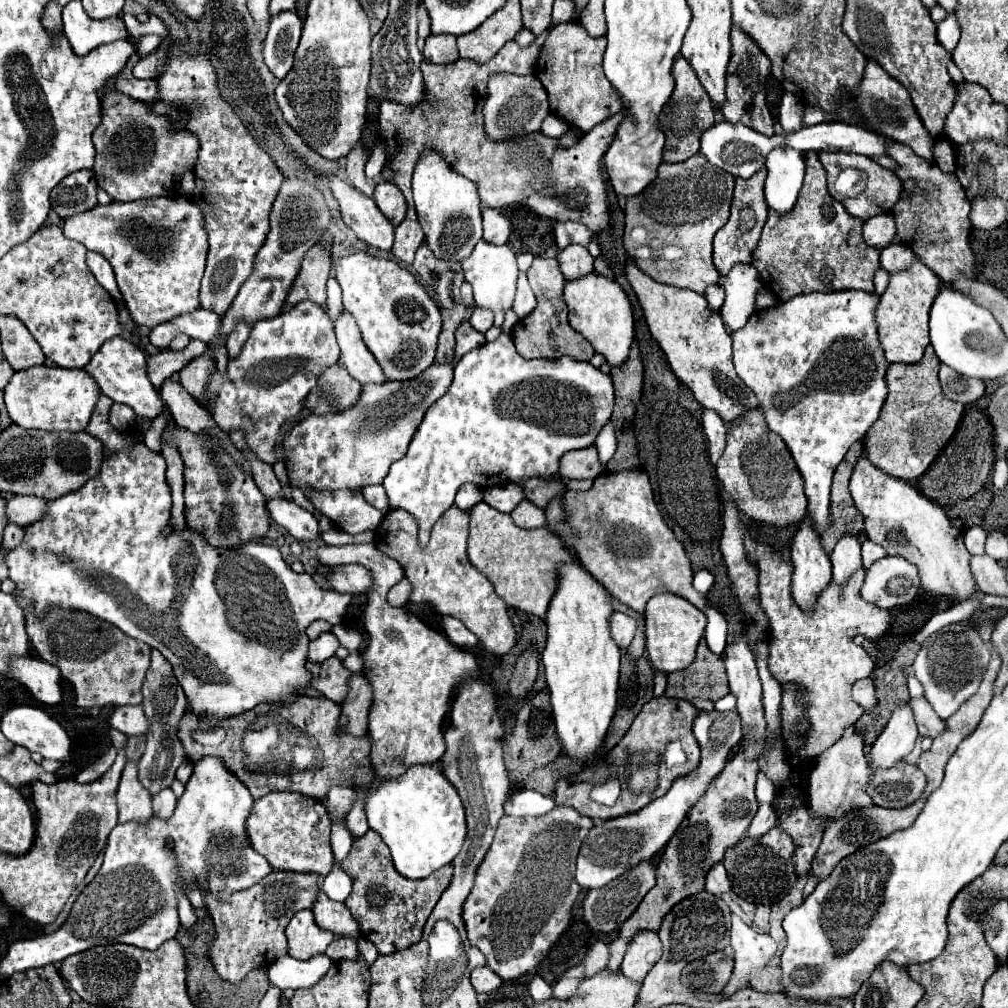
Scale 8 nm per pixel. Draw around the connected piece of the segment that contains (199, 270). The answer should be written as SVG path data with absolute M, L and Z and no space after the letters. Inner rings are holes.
M153 197L131 203L109 203L97 205L85 213L67 217L63 223L65 237L79 241L89 251L101 253L113 267L117 285L123 293L127 309L135 323L155 327L171 321L173 317L193 313L201 307L199 303L199 283L205 271L207 257L207 233L203 225L201 211L187 197Z

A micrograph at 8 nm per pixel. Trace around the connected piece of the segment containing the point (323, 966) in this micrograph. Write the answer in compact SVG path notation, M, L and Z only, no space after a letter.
M315 955L307 961L299 961L293 957L279 957L273 965L269 965L267 975L269 981L279 989L307 989L313 987L331 967L331 959L327 955Z

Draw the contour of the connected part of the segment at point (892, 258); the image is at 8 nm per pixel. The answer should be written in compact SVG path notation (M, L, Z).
M891 245L881 251L881 265L889 273L897 273L901 269L907 269L913 263L913 251L909 245Z

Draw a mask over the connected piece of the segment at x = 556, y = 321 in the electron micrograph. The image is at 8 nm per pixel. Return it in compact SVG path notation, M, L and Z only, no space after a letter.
M535 257L531 269L527 271L527 277L529 277L529 285L537 297L537 307L533 313L529 313L525 319L521 319L511 333L519 355L525 359L539 359L539 357L559 359L559 357L567 355L567 357L573 357L575 361L589 361L589 357L593 357L593 353L595 353L593 347L567 321L567 305L563 299L565 277L559 269L559 261Z

